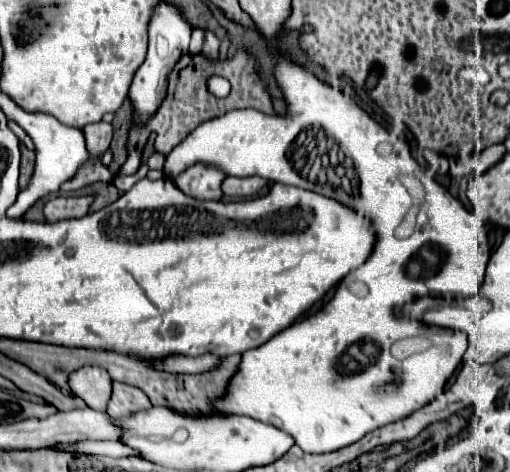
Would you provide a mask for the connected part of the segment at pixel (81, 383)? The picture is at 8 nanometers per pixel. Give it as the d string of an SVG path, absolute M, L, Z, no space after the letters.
M83 366L69 376L69 384L75 396L83 398L89 408L105 412L111 394L111 378L105 368Z

